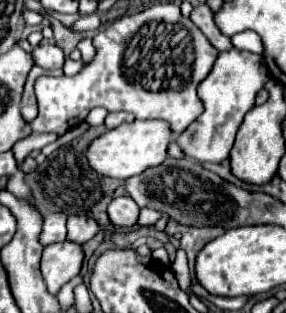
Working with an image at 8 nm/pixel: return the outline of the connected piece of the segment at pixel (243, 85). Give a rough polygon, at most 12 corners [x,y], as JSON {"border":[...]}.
{"border":[[220,53],[198,85],[204,113],[176,137],[200,163],[226,161],[270,75],[260,55]]}

